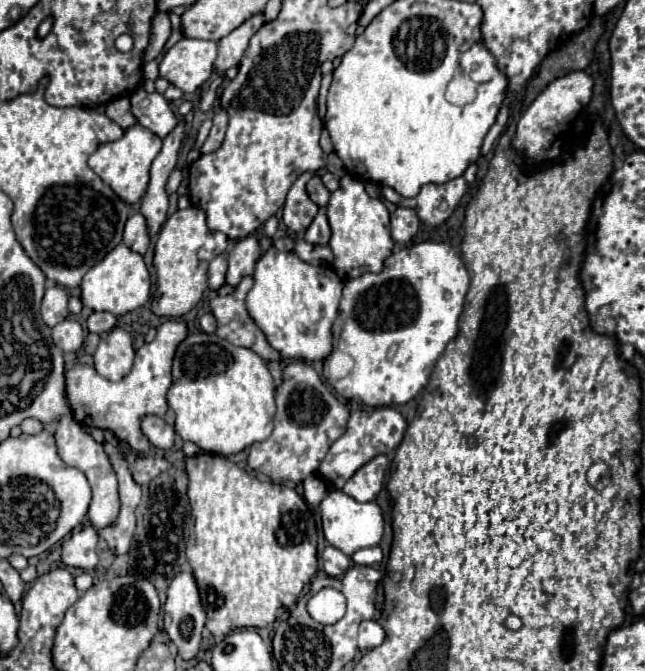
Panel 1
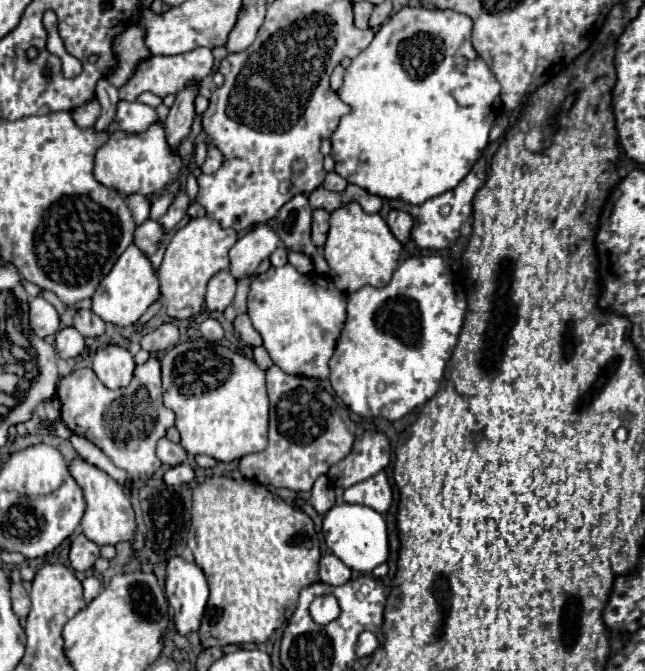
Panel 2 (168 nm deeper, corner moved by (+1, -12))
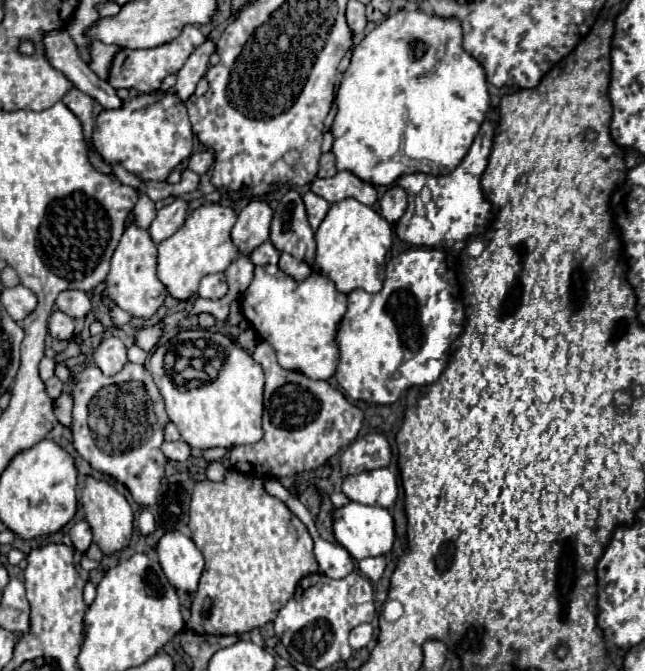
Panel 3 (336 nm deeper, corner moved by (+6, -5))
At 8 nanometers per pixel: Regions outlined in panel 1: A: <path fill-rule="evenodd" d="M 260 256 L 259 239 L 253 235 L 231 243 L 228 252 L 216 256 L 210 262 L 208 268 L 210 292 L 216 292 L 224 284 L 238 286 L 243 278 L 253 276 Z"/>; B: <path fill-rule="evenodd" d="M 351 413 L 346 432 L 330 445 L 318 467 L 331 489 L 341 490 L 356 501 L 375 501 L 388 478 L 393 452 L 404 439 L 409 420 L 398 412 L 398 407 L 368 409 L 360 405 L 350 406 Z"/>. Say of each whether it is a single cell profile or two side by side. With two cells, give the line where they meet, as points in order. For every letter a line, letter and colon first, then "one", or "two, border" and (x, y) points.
A: two, border (228, 252), (227, 268), (224, 276), (225, 283)
B: two, border (390, 457), (386, 453), (378, 453), (364, 463), (343, 484), (342, 488)

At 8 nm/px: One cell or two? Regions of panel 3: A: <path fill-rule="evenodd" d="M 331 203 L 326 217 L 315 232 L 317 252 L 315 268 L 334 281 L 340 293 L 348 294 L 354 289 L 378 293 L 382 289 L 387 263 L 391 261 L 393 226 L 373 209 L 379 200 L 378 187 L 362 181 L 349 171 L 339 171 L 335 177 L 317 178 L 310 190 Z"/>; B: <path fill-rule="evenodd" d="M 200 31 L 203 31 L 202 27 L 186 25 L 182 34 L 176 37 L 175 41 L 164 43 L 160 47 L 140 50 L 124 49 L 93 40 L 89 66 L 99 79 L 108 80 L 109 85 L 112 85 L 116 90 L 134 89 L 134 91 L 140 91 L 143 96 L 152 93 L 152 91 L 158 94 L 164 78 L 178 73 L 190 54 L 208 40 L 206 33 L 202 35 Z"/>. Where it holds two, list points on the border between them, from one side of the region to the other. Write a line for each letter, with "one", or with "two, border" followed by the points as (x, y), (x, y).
A: two, border (331, 204), (344, 198), (353, 197), (371, 206)
B: two, border (121, 48), (111, 61), (108, 79)

